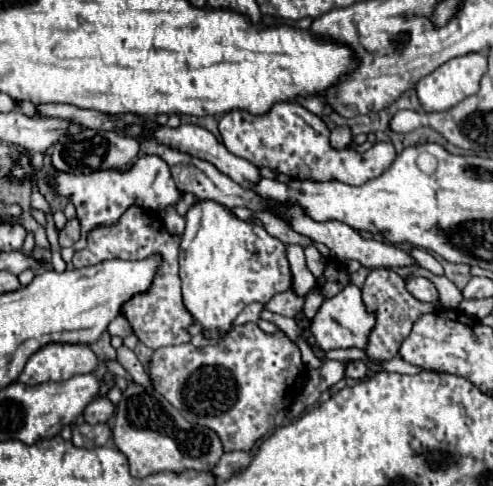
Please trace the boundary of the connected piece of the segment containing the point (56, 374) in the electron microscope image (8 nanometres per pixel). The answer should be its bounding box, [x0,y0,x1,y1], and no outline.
[19,343,97,387]

